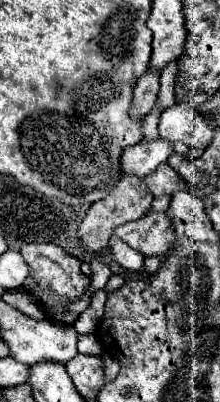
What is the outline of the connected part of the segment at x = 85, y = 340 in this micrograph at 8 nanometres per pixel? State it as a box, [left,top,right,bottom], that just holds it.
[78,335,102,355]

